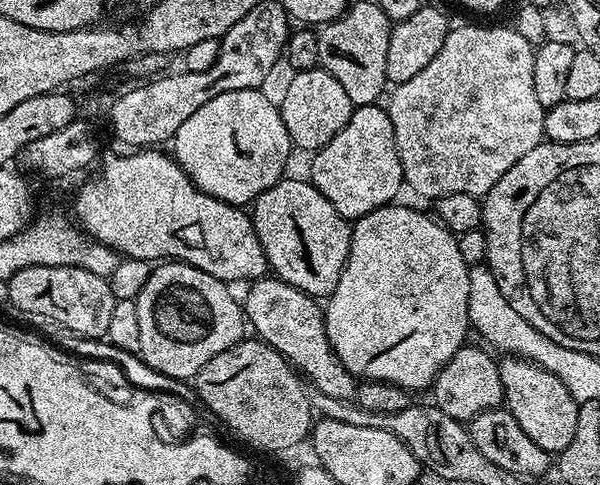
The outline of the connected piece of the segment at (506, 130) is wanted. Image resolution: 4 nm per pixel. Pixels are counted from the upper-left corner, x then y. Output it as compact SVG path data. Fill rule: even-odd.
M460 25L457 29L456 26L449 28L446 43L442 43L442 51L438 51L438 55L434 55L434 59L430 59L430 63L426 63L426 67L422 67L422 71L414 75L414 79L395 86L391 93L387 98L389 101L386 101L386 108L390 115L390 123L394 123L394 139L402 163L404 183L420 197L439 199L450 193L461 193L477 199L483 198L484 194L490 191L490 187L494 187L494 183L498 183L498 179L502 179L502 175L506 175L506 171L510 171L510 167L514 167L514 163L522 159L522 155L534 151L534 147L538 147L545 140L546 111L542 103L538 103L538 94L534 91L534 45L527 42L515 27L503 29L500 25Z

